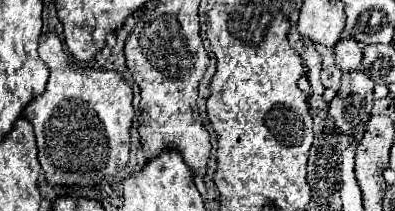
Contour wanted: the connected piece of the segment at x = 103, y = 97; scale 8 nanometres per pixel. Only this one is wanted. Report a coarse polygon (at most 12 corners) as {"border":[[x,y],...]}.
{"border":[[72,63],[50,67],[24,117],[50,185],[120,189],[132,87]]}

